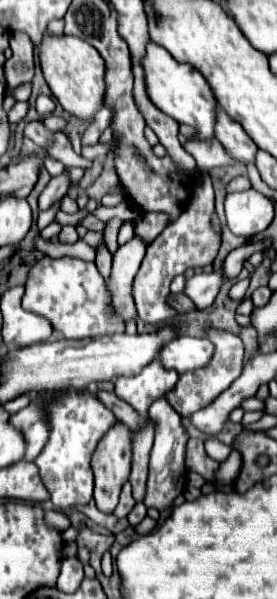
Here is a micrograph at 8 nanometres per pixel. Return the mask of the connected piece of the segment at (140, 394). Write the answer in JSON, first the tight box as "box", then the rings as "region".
{"box":[115,360,179,416],"region":[[[157,360],[147,364],[135,376],[121,376],[115,380],[115,394],[131,404],[141,416],[147,416],[151,402],[163,398],[179,380],[179,372],[165,370]]]}

